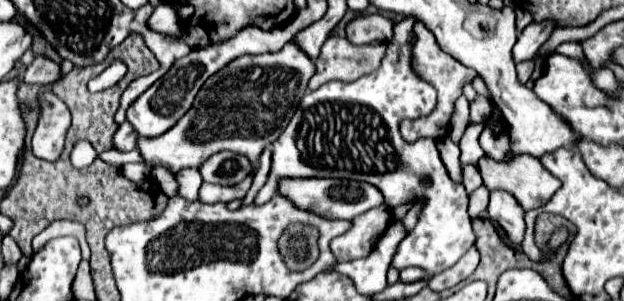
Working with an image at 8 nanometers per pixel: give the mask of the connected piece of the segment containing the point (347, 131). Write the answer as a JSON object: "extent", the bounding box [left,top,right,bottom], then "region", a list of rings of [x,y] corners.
{"extent":[253,18,475,274],"region":[[[403,18],[393,26],[395,34],[387,42],[387,54],[379,70],[355,82],[327,82],[303,96],[287,130],[273,144],[269,178],[257,192],[253,204],[269,202],[277,194],[281,178],[361,180],[377,186],[391,208],[411,198],[427,198],[417,226],[399,244],[391,266],[397,270],[419,266],[429,274],[439,274],[473,246],[475,234],[467,214],[467,192],[449,178],[435,140],[423,138],[407,144],[399,134],[399,122],[427,116],[437,103],[437,90],[431,90],[411,66],[411,50],[415,44],[413,24],[415,18]]]}

